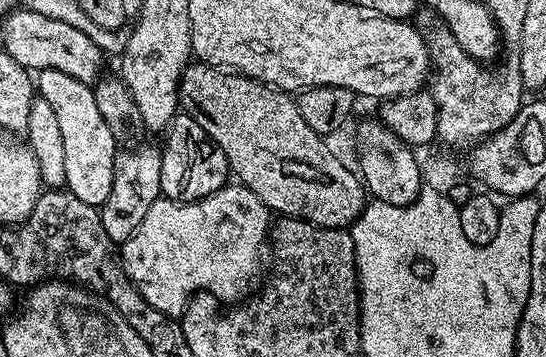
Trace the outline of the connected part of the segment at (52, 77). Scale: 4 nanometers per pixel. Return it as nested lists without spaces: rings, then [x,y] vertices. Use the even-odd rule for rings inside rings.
[[[48,69],[37,72],[36,91],[40,98],[52,105],[60,124],[60,133],[64,136],[65,190],[80,197],[84,205],[101,208],[102,203],[108,201],[108,193],[112,193],[114,156],[119,145],[113,139],[104,117],[100,117],[93,90],[87,84],[76,81],[76,77],[68,77],[68,73]]]

